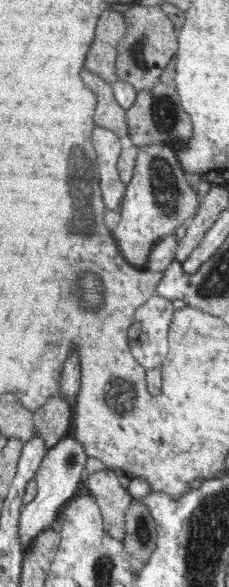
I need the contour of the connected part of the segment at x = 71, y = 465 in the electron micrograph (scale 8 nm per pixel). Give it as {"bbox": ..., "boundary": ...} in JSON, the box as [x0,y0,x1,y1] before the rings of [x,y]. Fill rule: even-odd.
{"bbox":[18,424,87,555],"boundary":[[[73,424],[63,439],[59,439],[51,449],[47,449],[47,455],[41,459],[41,465],[39,465],[39,469],[35,473],[38,489],[36,498],[28,504],[21,503],[21,511],[19,511],[18,535],[24,555],[27,555],[33,541],[39,537],[39,533],[43,529],[51,527],[53,520],[60,519],[61,509],[68,500],[82,492],[84,479],[87,476],[85,468],[87,458],[84,447],[74,434]]]}

